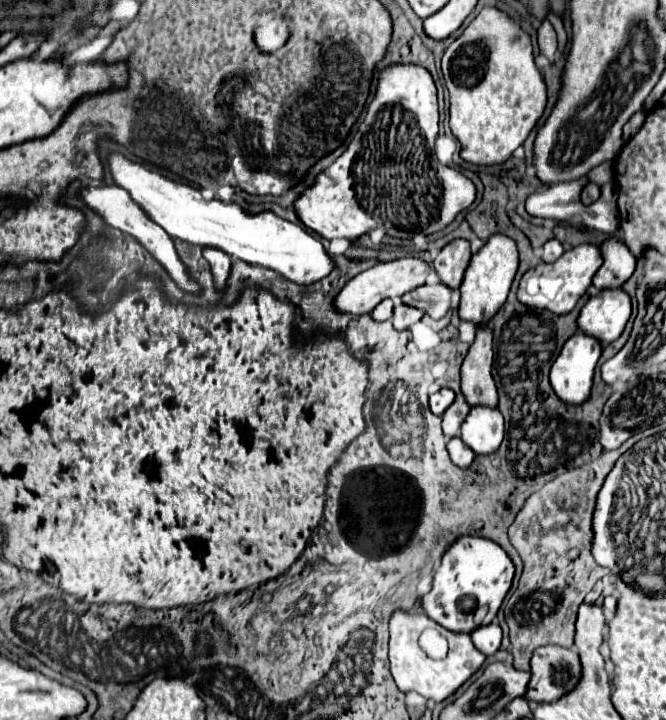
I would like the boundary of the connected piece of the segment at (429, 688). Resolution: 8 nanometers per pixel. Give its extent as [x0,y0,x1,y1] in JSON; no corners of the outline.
[388,611,484,701]

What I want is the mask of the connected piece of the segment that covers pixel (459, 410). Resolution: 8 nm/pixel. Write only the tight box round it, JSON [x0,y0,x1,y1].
[442,395,470,437]

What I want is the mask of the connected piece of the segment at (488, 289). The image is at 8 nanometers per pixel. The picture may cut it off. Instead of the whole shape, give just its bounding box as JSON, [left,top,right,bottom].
[460,233,518,325]

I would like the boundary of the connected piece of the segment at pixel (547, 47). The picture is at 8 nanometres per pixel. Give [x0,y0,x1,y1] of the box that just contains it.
[538,21,558,61]

